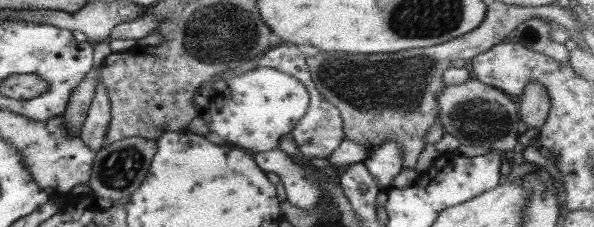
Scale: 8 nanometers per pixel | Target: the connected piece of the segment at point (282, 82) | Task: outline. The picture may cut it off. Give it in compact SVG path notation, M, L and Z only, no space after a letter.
M258 66L230 79L219 79L201 84L198 100L200 116L206 122L209 131L220 135L229 145L249 153L276 150L279 141L295 128L304 117L309 106L309 93L299 79L271 67Z

